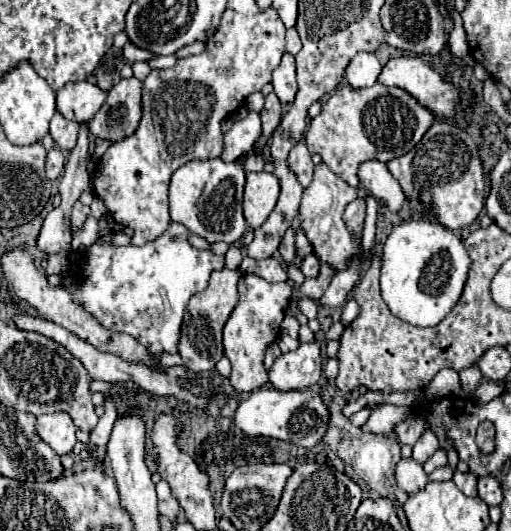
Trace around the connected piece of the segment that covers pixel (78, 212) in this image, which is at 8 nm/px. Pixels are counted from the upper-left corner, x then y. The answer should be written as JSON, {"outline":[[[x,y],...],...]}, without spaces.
{"outline":[[[77,200],[77,202],[73,204],[73,210],[71,210],[71,230],[73,230],[73,234],[83,228],[87,216],[91,216],[91,208],[85,206],[85,204],[81,204],[81,202]]]}

